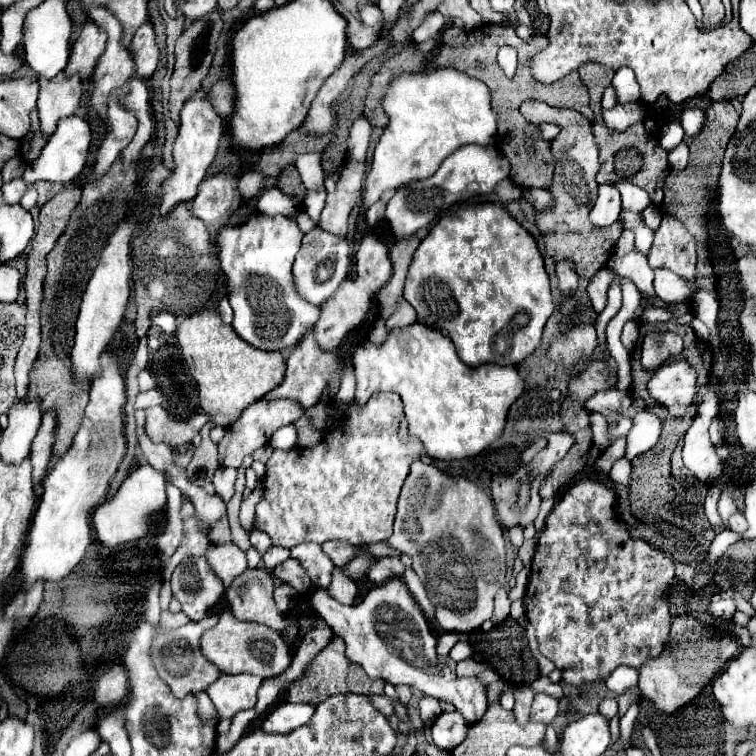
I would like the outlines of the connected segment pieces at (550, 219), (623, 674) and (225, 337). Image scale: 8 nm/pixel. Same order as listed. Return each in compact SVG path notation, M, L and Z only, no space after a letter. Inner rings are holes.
M528 101L524 107L526 109L520 109L520 113L526 117L526 121L534 125L538 125L540 121L552 121L560 127L560 133L550 141L556 169L548 191L554 199L554 207L536 213L536 227L544 239L546 253L556 263L572 261L574 267L606 265L606 253L610 253L610 249L616 245L622 227L620 223L612 223L610 227L594 227L588 221L588 213L596 199L596 173L600 169L598 147L590 129L590 121L574 109L554 109L540 101Z
M620 665L606 677L606 683L608 683L608 689L614 691L614 693L628 691L638 683L638 671L632 669L632 667Z
M204 309L186 317L176 331L182 357L198 383L200 407L210 415L214 425L234 423L246 405L252 405L284 379L284 357L280 351L260 351L242 341L232 325L222 323L220 313Z

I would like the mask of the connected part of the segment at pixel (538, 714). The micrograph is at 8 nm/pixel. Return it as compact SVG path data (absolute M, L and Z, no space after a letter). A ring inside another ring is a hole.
M536 693L534 703L532 703L532 713L530 717L534 721L544 721L546 725L556 717L558 713L558 699L546 695L546 693Z

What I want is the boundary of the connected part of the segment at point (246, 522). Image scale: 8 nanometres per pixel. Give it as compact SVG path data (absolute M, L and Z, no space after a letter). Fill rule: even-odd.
M260 483L252 491L252 495L246 501L242 501L242 507L240 507L240 523L242 523L242 527L246 531L250 531L250 527L252 527L252 521L254 521L254 505L258 503L258 497L260 497Z

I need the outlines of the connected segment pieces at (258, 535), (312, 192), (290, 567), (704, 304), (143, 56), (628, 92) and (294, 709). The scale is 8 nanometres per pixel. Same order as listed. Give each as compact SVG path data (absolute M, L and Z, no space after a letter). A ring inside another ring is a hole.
M254 529L254 531L250 533L250 543L252 543L252 545L258 549L258 553L260 553L260 555L264 555L264 551L266 551L268 547L272 547L270 537L268 537L266 533L258 531L258 529Z
M324 187L320 189L306 189L306 197L304 197L304 211L310 215L312 221L318 221L316 217L320 217L320 211L326 203L326 191Z
M286 559L284 563L280 563L280 565L276 565L274 567L274 571L272 571L278 579L282 579L284 583L288 583L288 585L292 585L296 591L306 591L308 587L310 587L310 577L308 577L308 573L306 573L306 569L300 565L300 561L298 559Z
M699 290L693 297L693 310L696 316L708 327L710 335L718 331L719 301L716 294Z
M146 21L136 31L136 35L132 37L130 55L132 55L132 61L134 61L136 77L148 79L158 65L158 47L154 43L154 27L152 27L150 21Z
M620 67L612 80L616 89L618 102L625 103L627 100L637 101L640 98L640 86L634 77L634 71L630 67Z
M280 703L264 721L264 731L266 733L292 733L294 729L306 725L310 717L314 715L316 707L308 703Z

